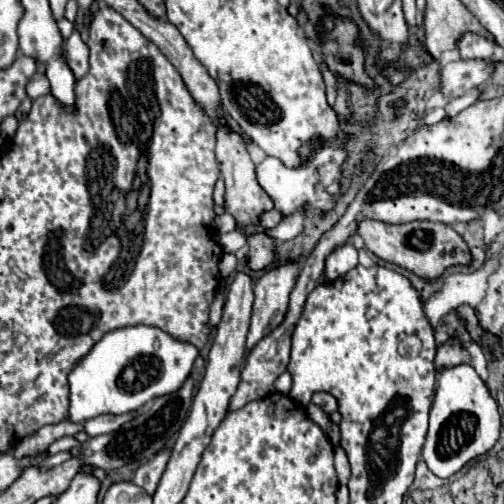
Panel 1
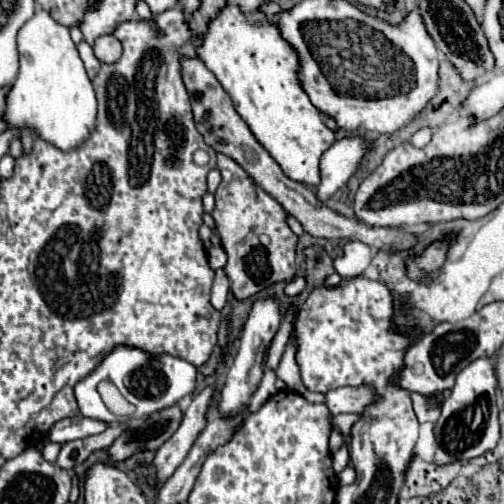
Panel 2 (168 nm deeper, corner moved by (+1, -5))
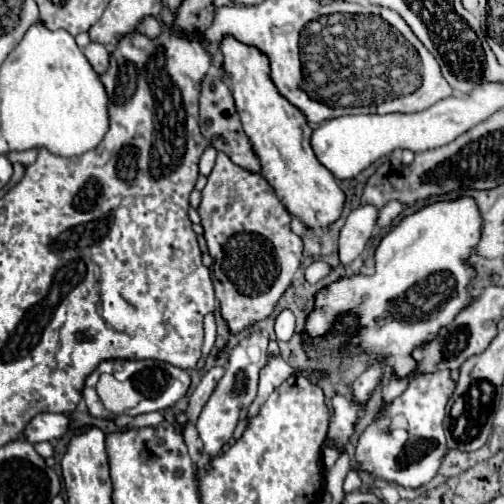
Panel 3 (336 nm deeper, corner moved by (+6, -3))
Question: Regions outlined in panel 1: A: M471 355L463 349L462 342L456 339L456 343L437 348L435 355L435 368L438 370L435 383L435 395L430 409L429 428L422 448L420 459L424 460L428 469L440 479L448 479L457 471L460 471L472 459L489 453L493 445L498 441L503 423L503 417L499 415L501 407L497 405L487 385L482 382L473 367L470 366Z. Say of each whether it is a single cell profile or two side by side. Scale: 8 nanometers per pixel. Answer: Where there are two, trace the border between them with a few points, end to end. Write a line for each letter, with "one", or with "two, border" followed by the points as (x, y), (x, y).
A: two, border (469, 364), (466, 362), (455, 364), (438, 371)

